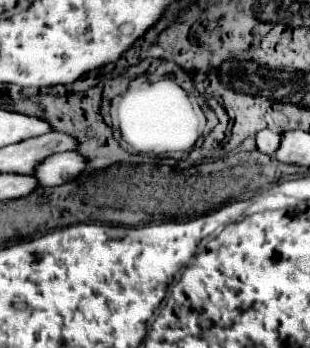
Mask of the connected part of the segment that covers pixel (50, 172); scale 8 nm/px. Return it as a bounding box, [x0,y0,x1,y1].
[36,152,88,186]

